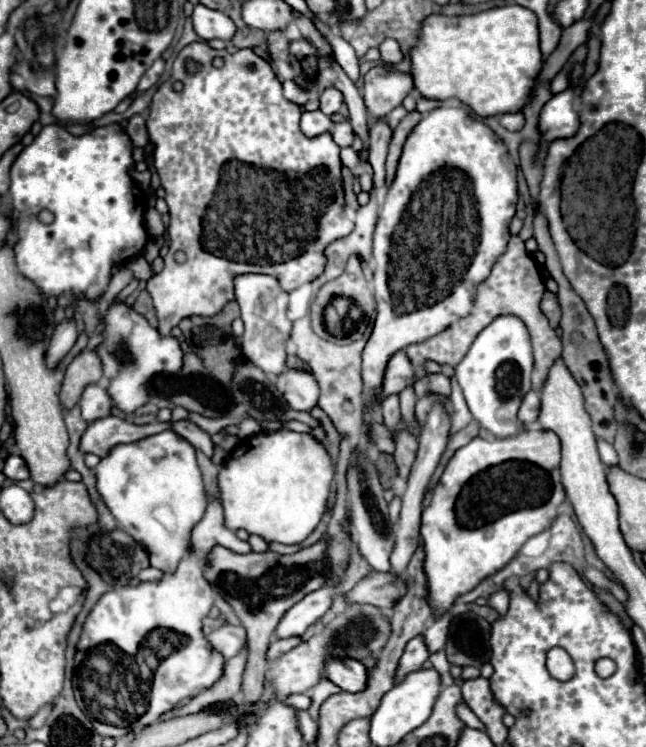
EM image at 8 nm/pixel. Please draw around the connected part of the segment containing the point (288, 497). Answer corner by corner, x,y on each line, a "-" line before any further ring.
277,430
249,436
237,444
231,458
221,466
219,472
219,492
225,510
225,526
231,532
243,528
249,534
261,536
265,542
299,544
315,530
315,526
325,514
333,472
335,470
333,464
329,462
327,450
309,434

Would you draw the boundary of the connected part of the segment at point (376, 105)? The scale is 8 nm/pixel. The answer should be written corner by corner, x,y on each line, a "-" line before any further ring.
375,66
365,74
363,100
371,122
383,120
413,90
413,78
399,74
391,66

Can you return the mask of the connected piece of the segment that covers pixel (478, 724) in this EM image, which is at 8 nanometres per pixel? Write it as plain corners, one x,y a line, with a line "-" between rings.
463,702
461,704
457,704
457,708
455,708
455,712
457,712
457,716
467,724
467,726
473,726
473,728
477,728
477,730
485,730
485,726
483,726
483,722
469,710
469,706
465,706

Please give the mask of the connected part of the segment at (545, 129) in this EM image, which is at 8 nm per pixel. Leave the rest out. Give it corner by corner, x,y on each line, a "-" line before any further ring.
573,90
555,94
541,110
539,130
545,140
571,138
579,130
579,116
573,110

